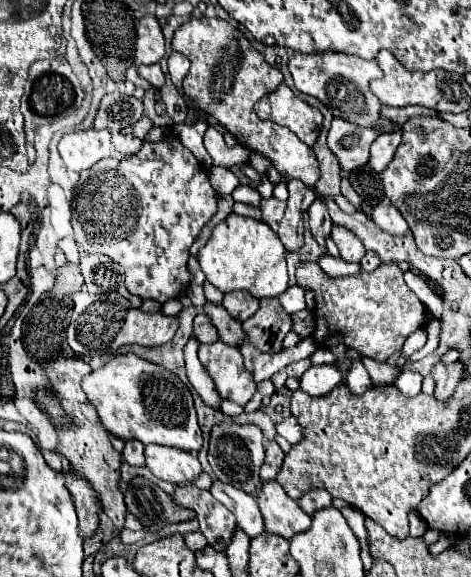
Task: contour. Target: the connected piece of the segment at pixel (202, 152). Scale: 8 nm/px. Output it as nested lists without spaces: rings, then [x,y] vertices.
[[[199,118],[195,124],[175,124],[173,126],[173,134],[199,158],[199,162],[205,166],[205,168],[211,168],[213,162],[211,162],[211,156],[207,154],[205,146],[203,146],[203,134],[205,134],[205,128],[207,128],[207,122],[205,118]]]

